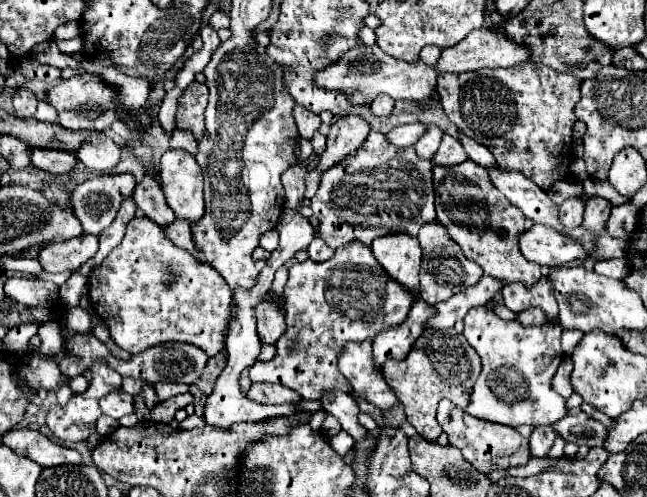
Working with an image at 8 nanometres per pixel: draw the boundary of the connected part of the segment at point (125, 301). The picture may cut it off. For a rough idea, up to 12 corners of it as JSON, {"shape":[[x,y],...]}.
{"shape":[[150,218],[88,276],[130,354],[224,348],[230,288]]}

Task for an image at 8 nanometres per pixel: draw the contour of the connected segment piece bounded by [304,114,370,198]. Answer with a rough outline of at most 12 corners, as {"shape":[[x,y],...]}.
{"shape":[[348,114],[332,124],[326,150],[306,178],[306,198],[320,172],[338,164],[366,140],[370,124]]}

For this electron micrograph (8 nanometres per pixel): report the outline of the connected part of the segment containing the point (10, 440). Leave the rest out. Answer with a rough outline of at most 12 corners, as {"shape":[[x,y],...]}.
{"shape":[[10,430],[2,444],[42,468],[82,464],[78,450],[40,432]]}

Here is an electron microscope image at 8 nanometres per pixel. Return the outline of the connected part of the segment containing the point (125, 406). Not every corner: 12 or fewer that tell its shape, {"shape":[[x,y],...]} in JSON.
{"shape":[[116,390],[100,400],[110,418],[136,412],[134,396]]}

